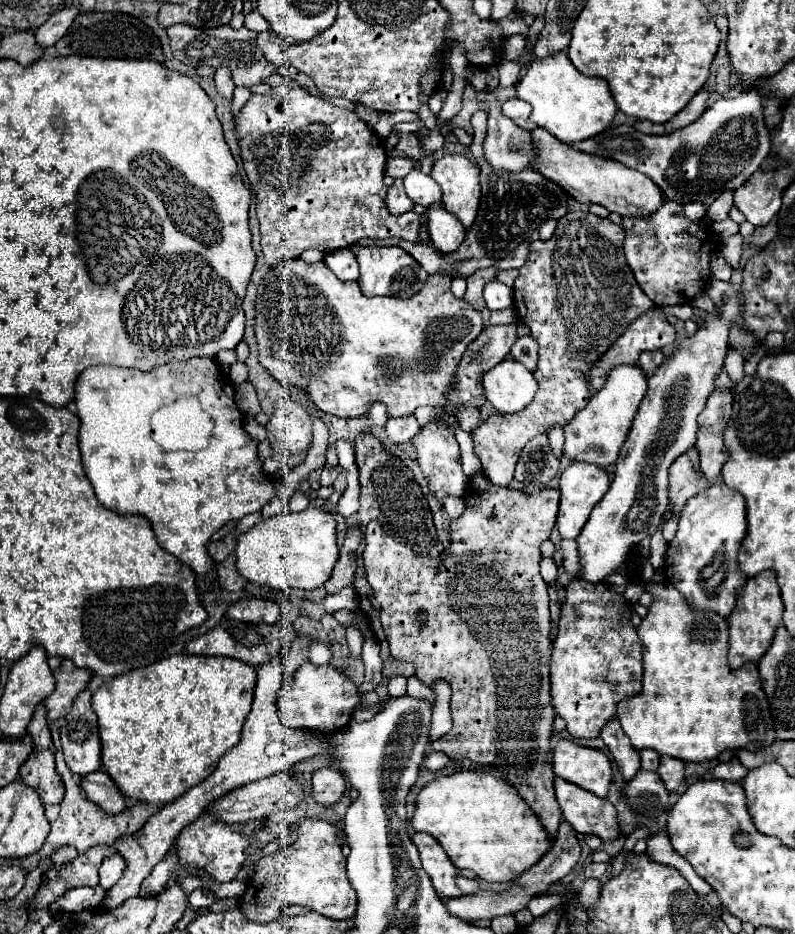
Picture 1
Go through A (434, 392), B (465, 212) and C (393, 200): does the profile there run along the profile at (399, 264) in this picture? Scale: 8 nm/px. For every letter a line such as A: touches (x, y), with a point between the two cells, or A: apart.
A: touches (390, 295)
B: apart
C: apart

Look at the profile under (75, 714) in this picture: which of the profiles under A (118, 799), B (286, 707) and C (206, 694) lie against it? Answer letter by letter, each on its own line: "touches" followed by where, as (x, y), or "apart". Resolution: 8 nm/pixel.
A: touches (90, 772)
B: apart
C: touches (98, 729)

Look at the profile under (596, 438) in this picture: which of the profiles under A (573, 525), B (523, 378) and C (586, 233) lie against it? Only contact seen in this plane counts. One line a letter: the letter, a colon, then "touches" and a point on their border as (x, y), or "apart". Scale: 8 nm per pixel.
A: touches (589, 463)
B: apart
C: touches (579, 410)

